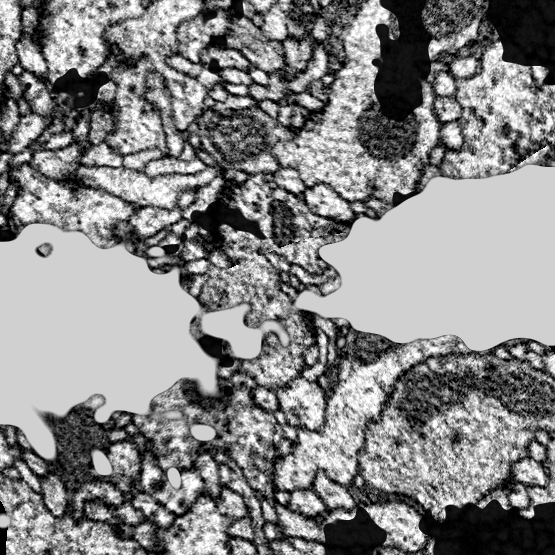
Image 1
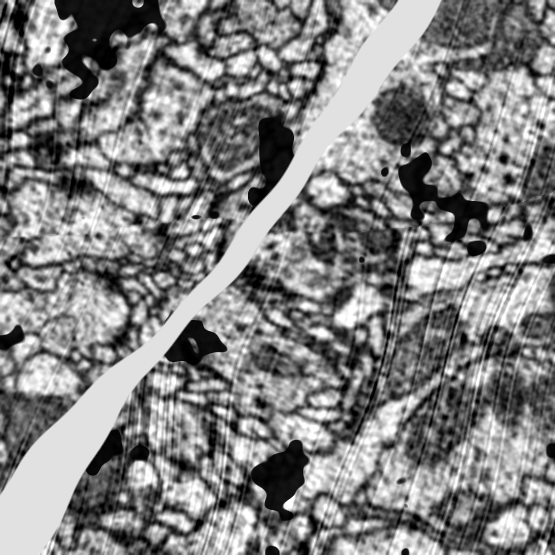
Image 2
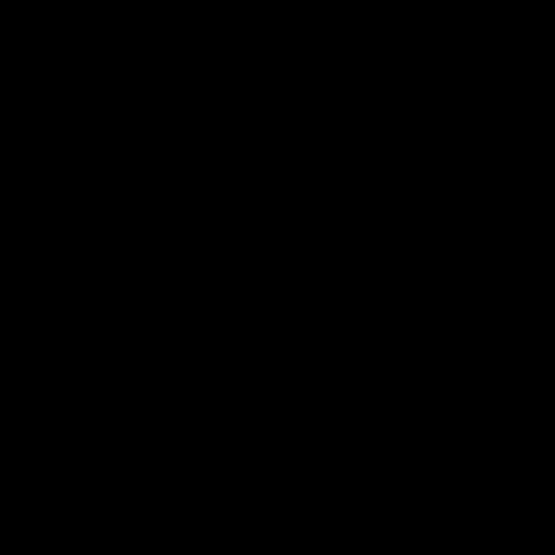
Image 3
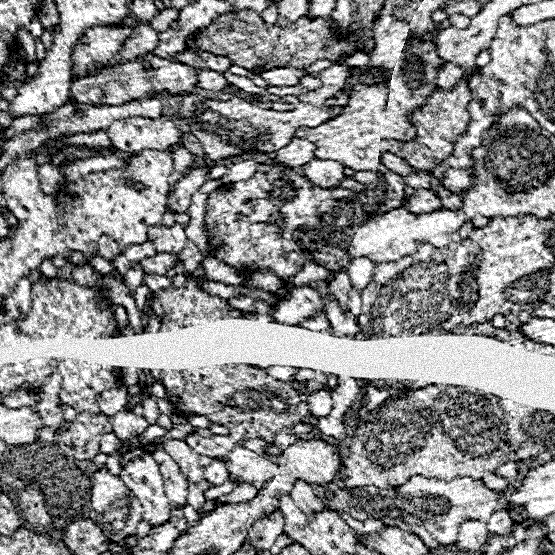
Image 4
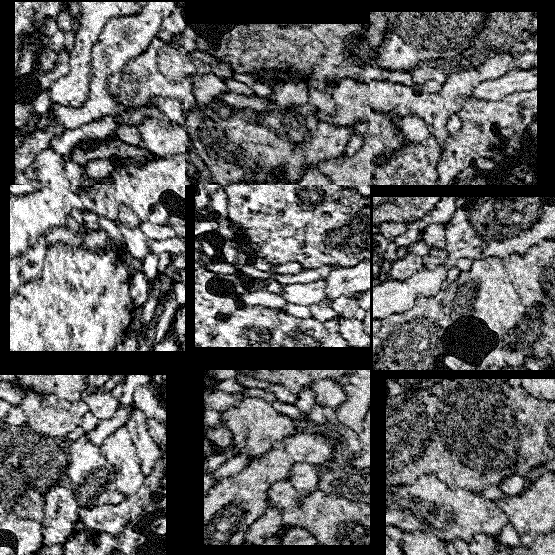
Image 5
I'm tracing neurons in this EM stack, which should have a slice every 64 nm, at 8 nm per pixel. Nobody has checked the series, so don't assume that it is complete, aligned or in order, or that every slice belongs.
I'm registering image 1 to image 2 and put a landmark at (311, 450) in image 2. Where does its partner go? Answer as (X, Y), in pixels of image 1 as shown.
(303, 417)

